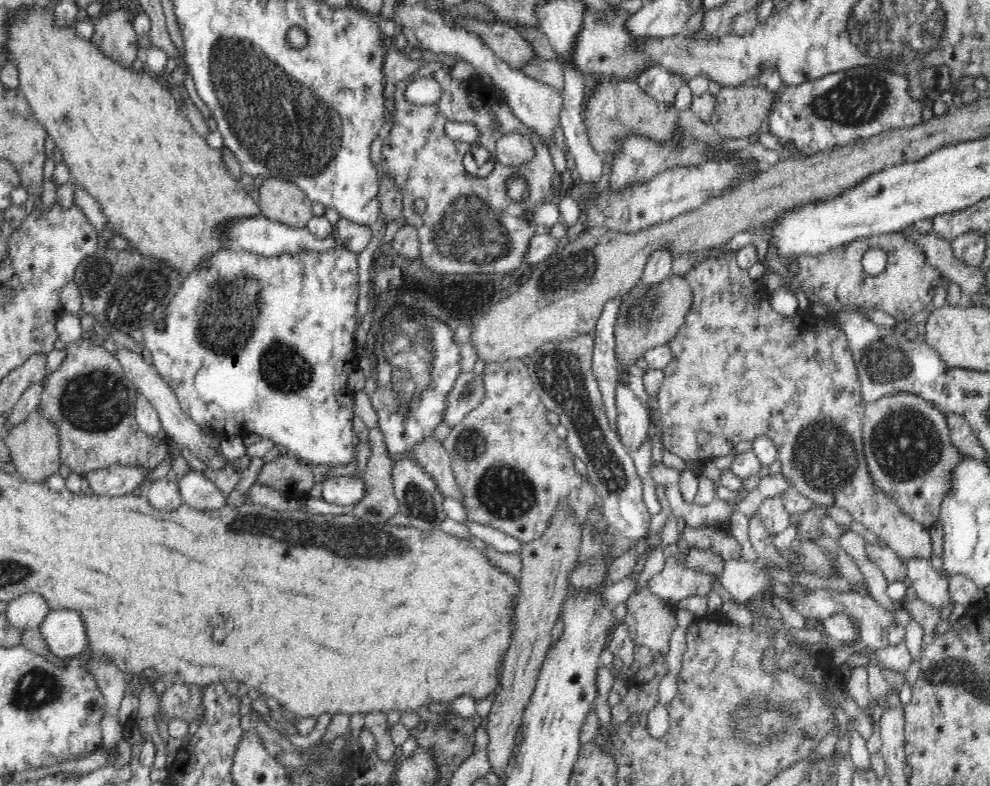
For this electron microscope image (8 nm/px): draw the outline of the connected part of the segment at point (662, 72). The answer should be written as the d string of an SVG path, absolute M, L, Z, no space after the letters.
M650 65L646 67L634 80L640 88L660 103L674 103L674 96L680 82L668 72L666 67Z

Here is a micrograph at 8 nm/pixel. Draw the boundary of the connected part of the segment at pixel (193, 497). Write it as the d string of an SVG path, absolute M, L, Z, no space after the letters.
M191 470L176 482L181 499L192 508L210 510L226 506L227 495L205 477L205 474Z

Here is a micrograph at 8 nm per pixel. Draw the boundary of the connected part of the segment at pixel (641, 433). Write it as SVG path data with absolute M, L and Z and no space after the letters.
M621 379L615 390L618 419L615 424L621 443L633 455L650 434L649 412Z

